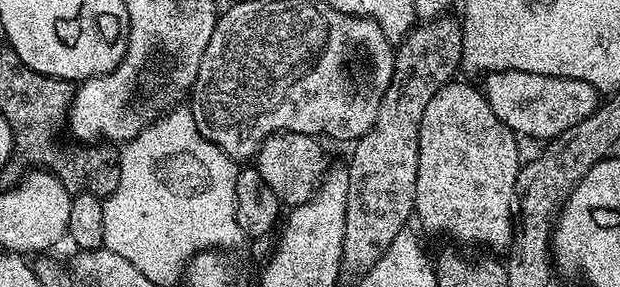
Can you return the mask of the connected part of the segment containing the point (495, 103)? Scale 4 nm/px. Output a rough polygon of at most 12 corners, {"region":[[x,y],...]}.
{"region":[[509,71],[481,85],[493,115],[546,142],[593,115],[583,79]]}

